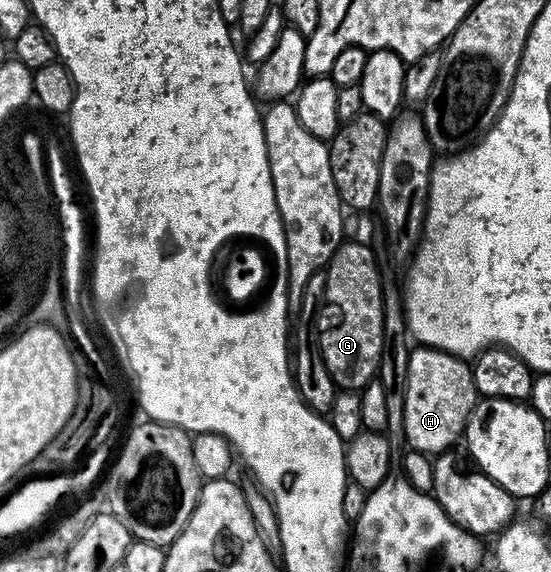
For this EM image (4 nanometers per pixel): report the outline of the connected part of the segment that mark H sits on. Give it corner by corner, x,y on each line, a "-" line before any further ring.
415,347
410,361
406,364
406,397
402,400
402,428
406,431
406,440
409,447
415,452
427,454
442,454
454,443
463,439
466,425
470,422
470,416
474,413
480,397
474,386
474,374
471,365
461,356
453,356
439,348

